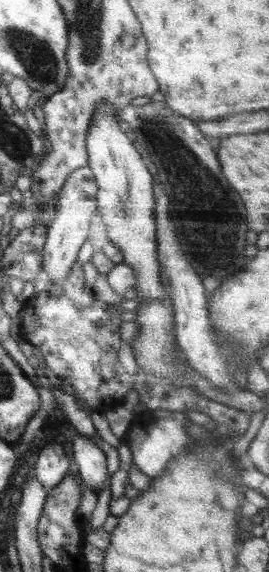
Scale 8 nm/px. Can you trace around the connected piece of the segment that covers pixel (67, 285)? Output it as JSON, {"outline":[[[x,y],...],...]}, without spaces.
{"outline":[[[78,260],[72,266],[69,276],[59,285],[62,287],[62,295],[54,297],[41,294],[38,297],[34,296],[30,305],[24,305],[24,319],[16,333],[24,336],[28,343],[32,343],[41,351],[43,360],[52,373],[74,388],[77,393],[74,395],[76,400],[81,399],[82,403],[93,409],[104,403],[106,397],[110,397],[110,401],[122,401],[128,391],[136,391],[138,399],[146,405],[148,411],[203,411],[237,439],[246,432],[250,423],[249,413],[202,397],[182,382],[147,374],[142,368],[136,374],[126,372],[118,360],[118,352],[122,345],[119,329],[123,321],[119,315],[112,317],[108,312],[108,304],[100,303],[93,296]]]}

